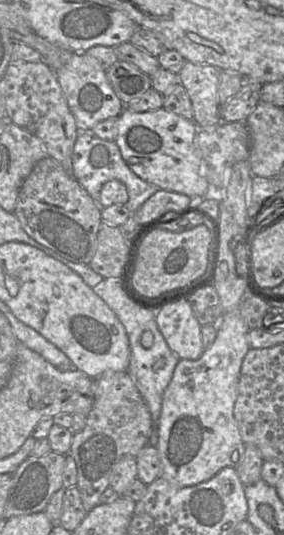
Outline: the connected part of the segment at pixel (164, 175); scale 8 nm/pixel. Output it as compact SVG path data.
M165 108L146 112L124 109L118 117L115 142L126 164L141 179L160 189L185 194L195 201L202 199L210 186L203 174L203 160L197 148L198 129L193 120Z

